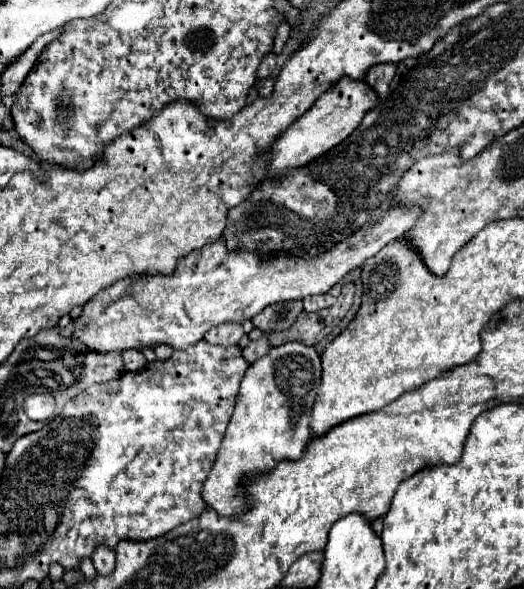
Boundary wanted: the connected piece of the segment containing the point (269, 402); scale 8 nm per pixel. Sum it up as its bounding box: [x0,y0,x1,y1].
[202,342,320,516]

